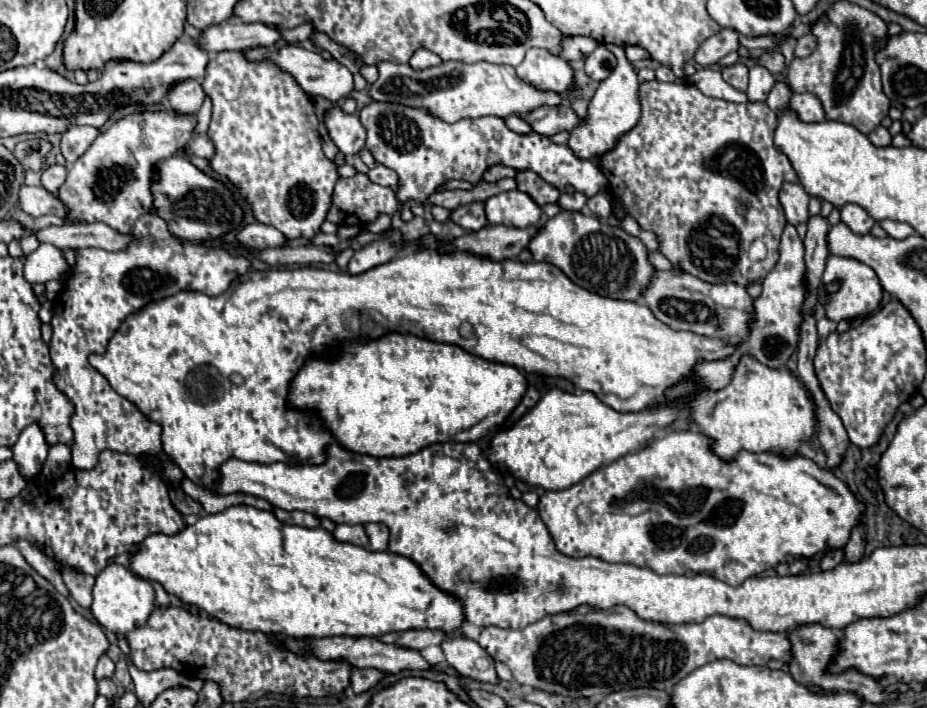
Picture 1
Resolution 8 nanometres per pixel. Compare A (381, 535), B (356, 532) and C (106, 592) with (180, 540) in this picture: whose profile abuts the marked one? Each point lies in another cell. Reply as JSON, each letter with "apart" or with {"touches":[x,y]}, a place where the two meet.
{"A":{"touches":[377,550]},"B":{"touches":[347,542]},"C":{"touches":[136,574]}}

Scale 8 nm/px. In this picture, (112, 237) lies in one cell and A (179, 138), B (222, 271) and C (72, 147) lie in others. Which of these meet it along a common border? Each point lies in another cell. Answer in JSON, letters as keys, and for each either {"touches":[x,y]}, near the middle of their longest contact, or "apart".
{"A":{"touches":[104,224]},"B":{"touches":[105,248]},"C":"apart"}

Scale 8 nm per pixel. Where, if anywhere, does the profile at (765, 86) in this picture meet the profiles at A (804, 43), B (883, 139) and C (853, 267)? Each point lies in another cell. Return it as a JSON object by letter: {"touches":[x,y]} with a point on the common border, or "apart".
{"A":"apart","B":"apart","C":"apart"}

